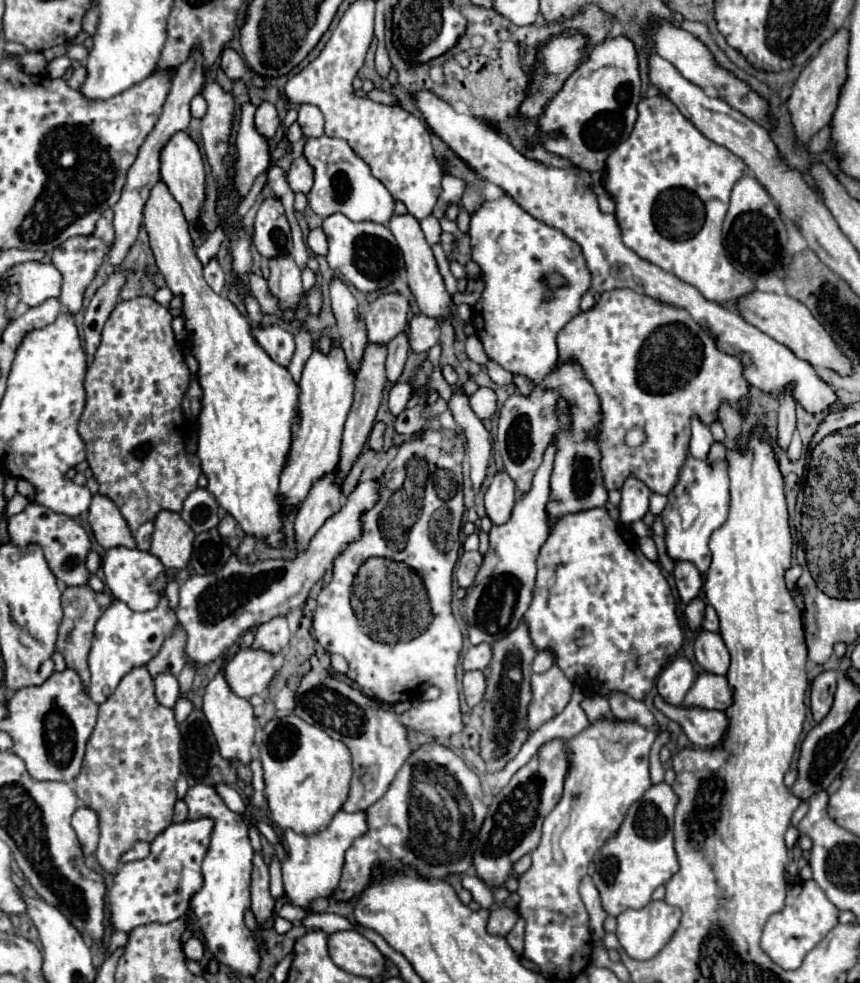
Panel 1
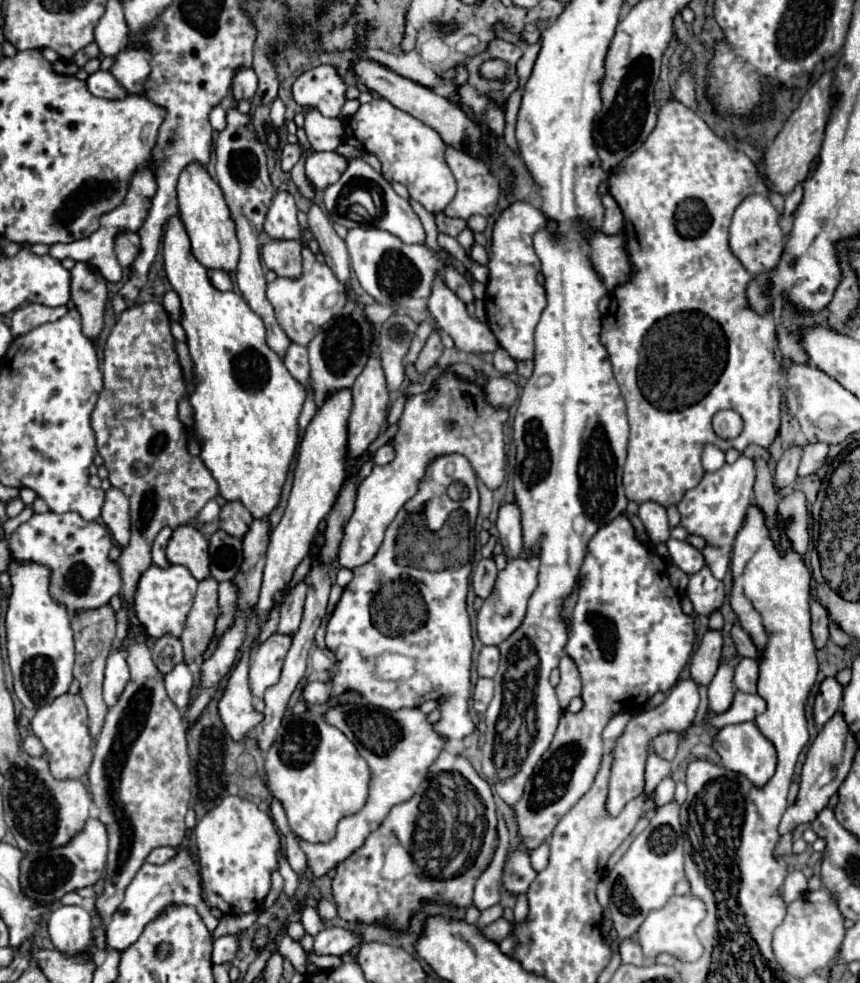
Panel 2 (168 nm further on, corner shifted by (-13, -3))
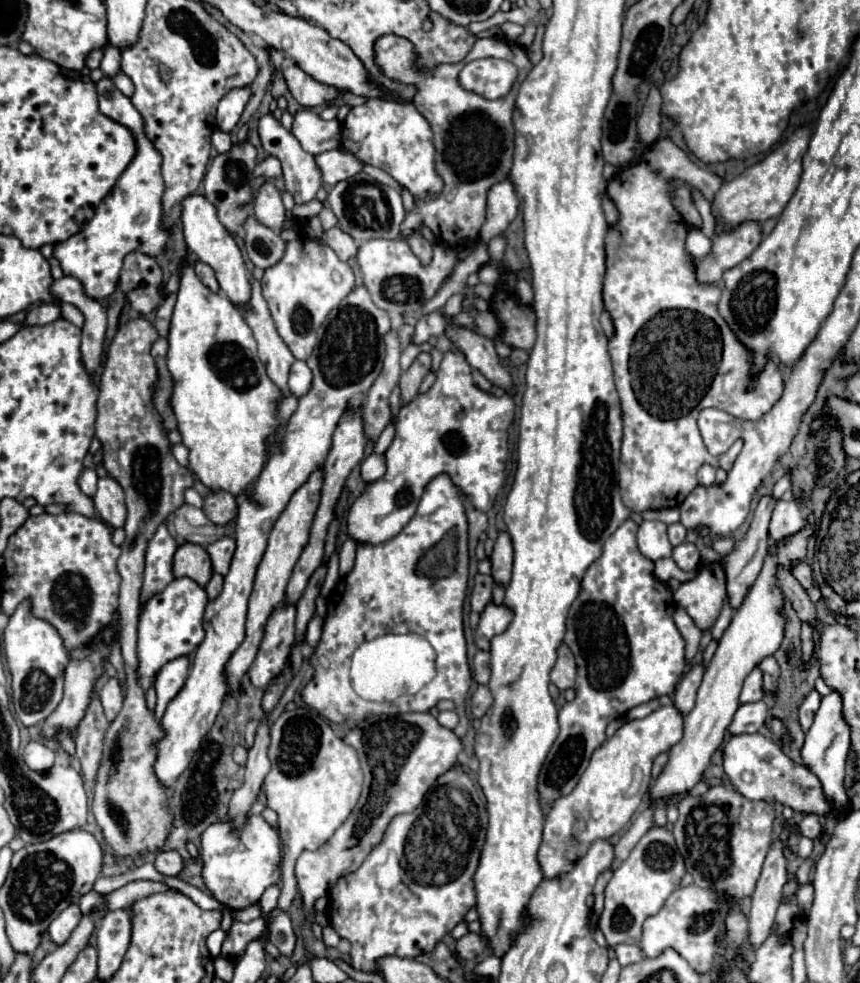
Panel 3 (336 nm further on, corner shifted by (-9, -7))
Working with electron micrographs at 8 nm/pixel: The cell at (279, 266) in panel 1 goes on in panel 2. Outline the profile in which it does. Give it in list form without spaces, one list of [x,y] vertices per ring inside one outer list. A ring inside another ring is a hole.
[[[267,239],[261,245],[261,257],[265,267],[279,277],[297,277],[301,273],[301,249],[301,241]]]

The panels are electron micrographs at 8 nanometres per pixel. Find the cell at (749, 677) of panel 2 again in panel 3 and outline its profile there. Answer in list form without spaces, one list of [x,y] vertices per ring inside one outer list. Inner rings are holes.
[[[753,669],[745,681],[743,681],[743,691],[741,691],[741,701],[743,703],[753,703],[753,701],[759,701],[763,699],[763,675],[761,675],[761,669]]]

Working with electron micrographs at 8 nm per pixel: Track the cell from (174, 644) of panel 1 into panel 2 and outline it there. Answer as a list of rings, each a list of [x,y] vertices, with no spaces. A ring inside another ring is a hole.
[[[207,577],[199,583],[193,609],[187,617],[187,627],[181,635],[185,663],[189,663],[197,655],[201,655],[211,641],[211,633],[215,631],[215,621],[217,621],[215,617],[219,615],[217,587],[219,587],[219,583],[213,577]]]

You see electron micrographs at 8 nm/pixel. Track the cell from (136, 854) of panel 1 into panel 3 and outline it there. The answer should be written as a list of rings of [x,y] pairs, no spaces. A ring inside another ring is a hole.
[[[161,851],[155,857],[155,869],[163,875],[177,875],[183,869],[183,859],[177,851]]]

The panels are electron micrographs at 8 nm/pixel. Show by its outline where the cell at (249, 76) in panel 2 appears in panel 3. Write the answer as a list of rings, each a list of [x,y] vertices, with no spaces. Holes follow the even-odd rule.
[[[237,87],[237,89],[231,89],[217,105],[217,127],[231,133],[233,127],[239,123],[239,117],[249,101],[249,87]]]

